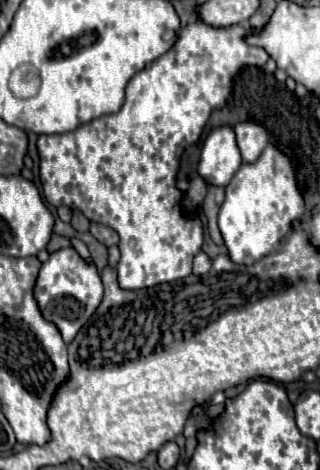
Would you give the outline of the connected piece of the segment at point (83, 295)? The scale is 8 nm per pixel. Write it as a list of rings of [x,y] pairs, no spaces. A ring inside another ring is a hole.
[[[61,248],[49,256],[47,262],[41,264],[35,286],[33,286],[33,296],[37,300],[37,306],[43,314],[45,320],[53,322],[61,336],[63,342],[69,344],[79,328],[91,318],[95,308],[103,300],[103,284],[99,278],[99,272],[93,262],[83,260],[75,248]]]

